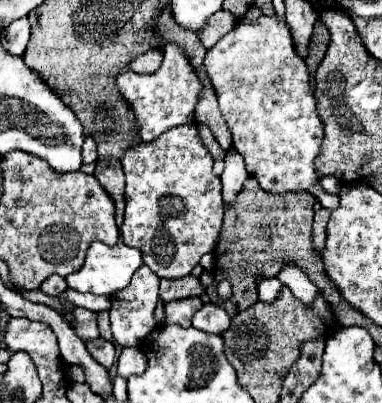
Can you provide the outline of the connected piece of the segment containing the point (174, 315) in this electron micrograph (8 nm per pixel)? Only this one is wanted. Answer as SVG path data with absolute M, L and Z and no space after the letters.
M185 298L185 300L175 300L165 304L165 324L179 324L183 328L191 326L191 316L203 306L203 302L195 298Z

